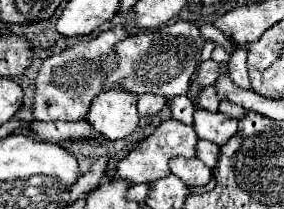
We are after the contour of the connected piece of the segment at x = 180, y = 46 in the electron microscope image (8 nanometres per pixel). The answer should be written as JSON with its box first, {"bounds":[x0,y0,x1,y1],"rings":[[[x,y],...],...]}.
{"bounds":[105,21,205,99],"rings":[[[177,21],[173,23],[173,27],[163,25],[157,29],[141,31],[123,41],[117,41],[115,51],[119,55],[119,65],[107,77],[105,87],[123,87],[135,95],[157,93],[157,95],[167,95],[169,99],[185,95],[189,89],[191,75],[195,73],[201,61],[203,45],[205,41],[201,37],[201,31],[191,21]]]}

